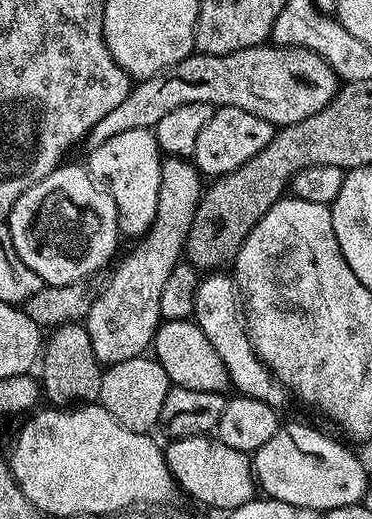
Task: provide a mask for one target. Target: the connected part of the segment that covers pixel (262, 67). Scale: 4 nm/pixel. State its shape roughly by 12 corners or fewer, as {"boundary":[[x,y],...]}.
{"boundary":[[306,47],[194,53],[134,82],[85,136],[92,149],[188,103],[280,129],[337,96]]}

